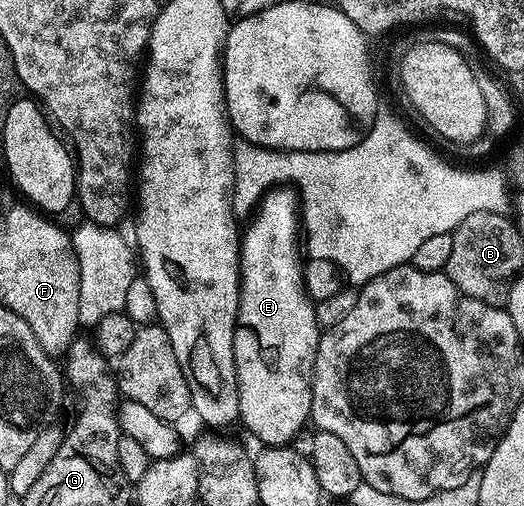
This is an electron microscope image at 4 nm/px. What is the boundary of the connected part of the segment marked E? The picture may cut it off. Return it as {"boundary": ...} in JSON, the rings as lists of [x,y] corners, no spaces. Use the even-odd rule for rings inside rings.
{"boundary":[[[277,188],[267,194],[266,200],[259,206],[256,226],[249,233],[245,232],[240,247],[240,316],[234,331],[234,359],[236,360],[236,374],[238,375],[238,399],[240,400],[239,420],[261,441],[264,447],[284,447],[287,441],[296,437],[296,432],[305,424],[309,424],[312,416],[312,368],[316,358],[316,348],[320,342],[321,328],[316,322],[316,305],[308,292],[304,290],[304,270],[300,253],[296,250],[296,233],[298,237],[298,197],[295,192],[285,188]]]}

